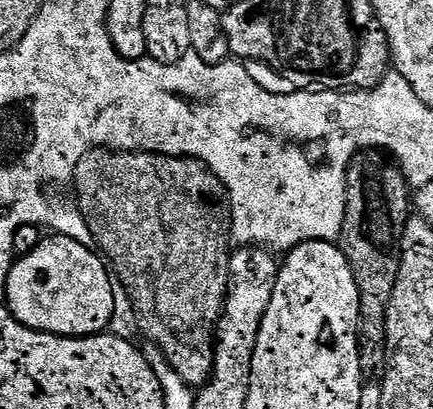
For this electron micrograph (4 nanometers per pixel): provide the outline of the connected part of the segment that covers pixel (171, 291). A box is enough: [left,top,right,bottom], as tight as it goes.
[71,147,234,390]

